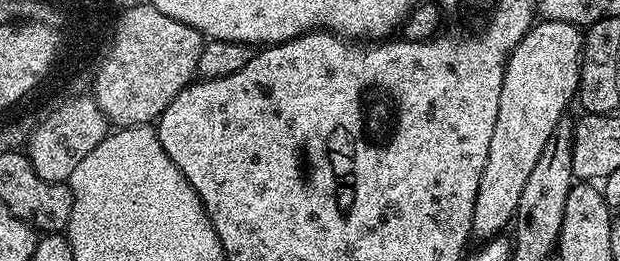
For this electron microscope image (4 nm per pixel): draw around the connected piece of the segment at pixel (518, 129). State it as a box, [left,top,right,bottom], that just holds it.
[472,19,584,242]

